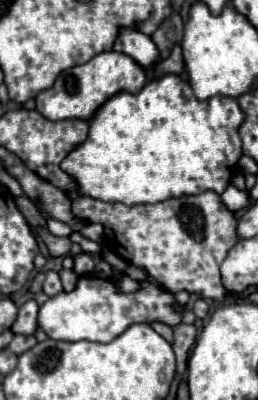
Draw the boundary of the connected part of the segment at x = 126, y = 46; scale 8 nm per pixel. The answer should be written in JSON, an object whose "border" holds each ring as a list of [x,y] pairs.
{"border":[[[122,28],[120,30],[120,36],[114,44],[114,50],[128,54],[142,68],[150,68],[152,64],[160,62],[160,54],[158,54],[158,48],[154,46],[152,38],[138,32],[138,30],[132,30],[132,28]]]}

